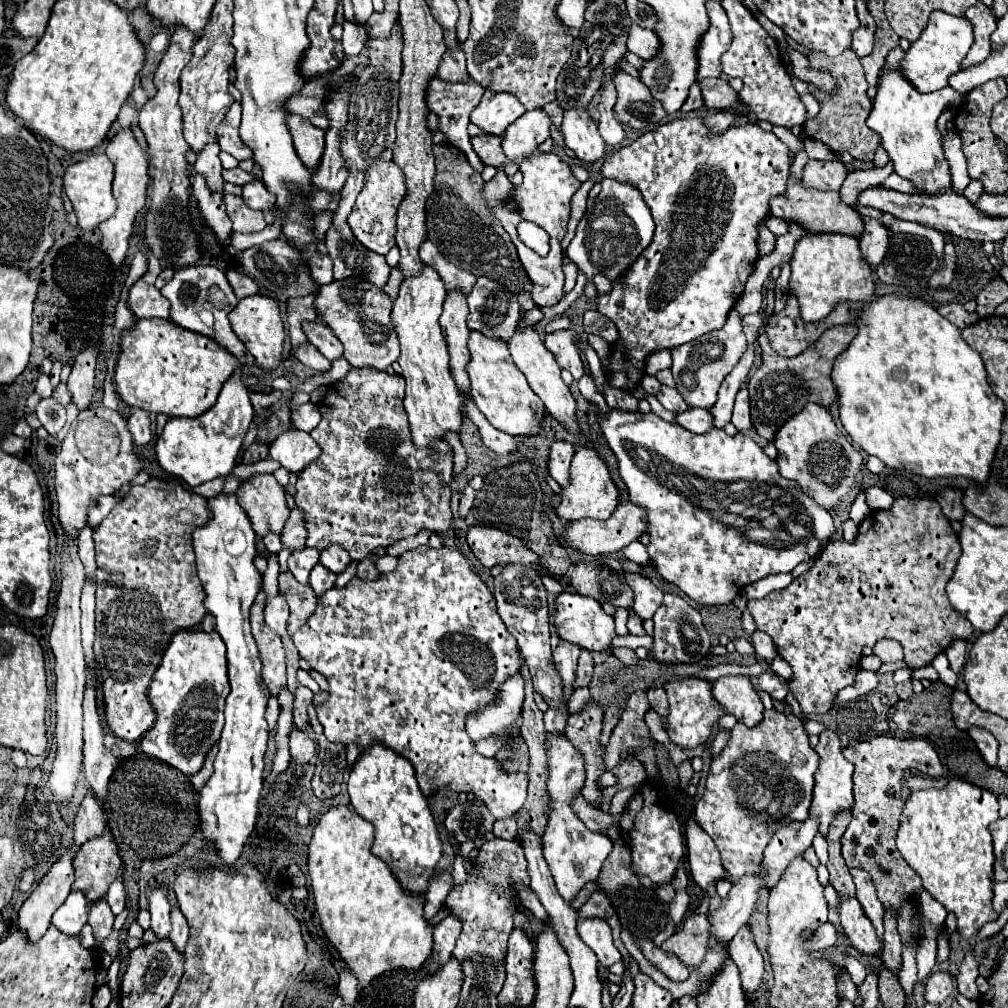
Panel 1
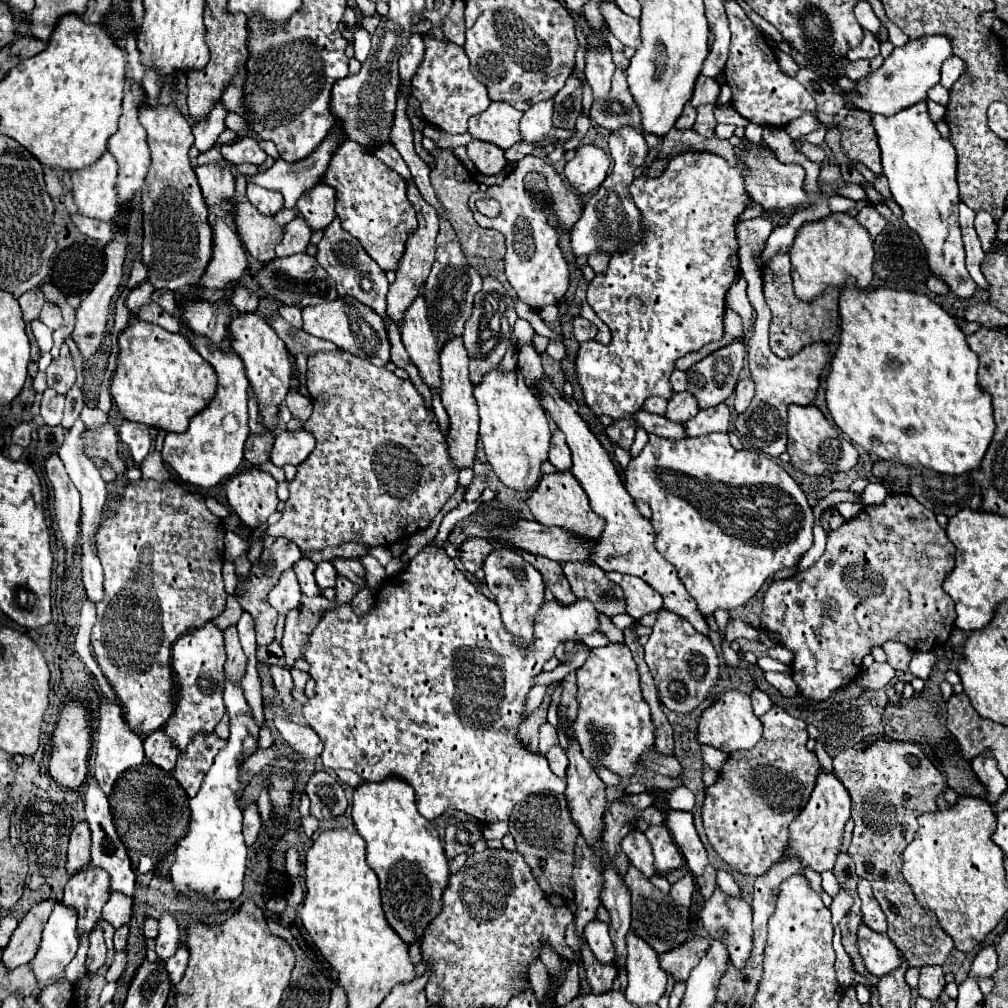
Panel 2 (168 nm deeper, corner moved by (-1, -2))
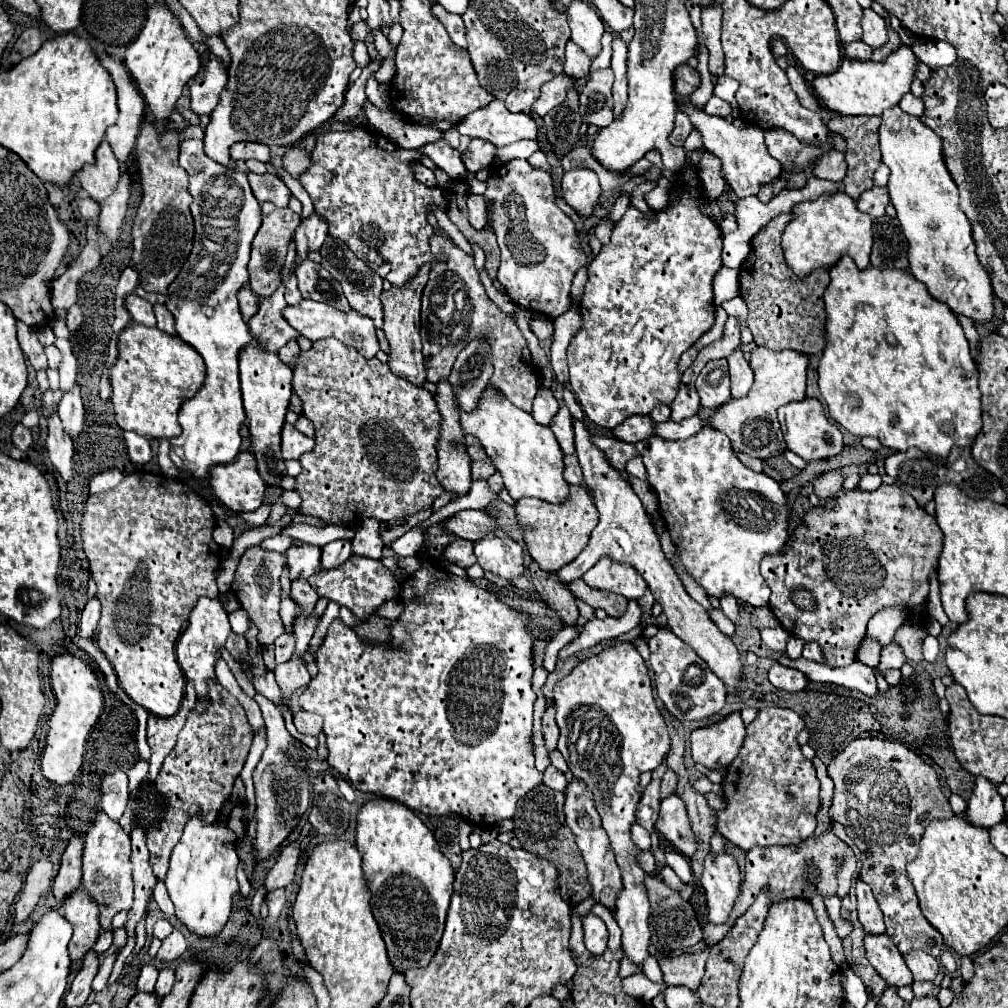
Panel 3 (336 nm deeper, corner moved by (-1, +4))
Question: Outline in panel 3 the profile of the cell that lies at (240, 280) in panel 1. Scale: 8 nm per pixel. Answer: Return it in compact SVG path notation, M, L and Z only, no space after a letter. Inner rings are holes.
M244 286L240 292L238 292L238 302L240 302L240 312L242 312L242 318L244 322L248 322L256 312L258 312L258 296L248 288Z

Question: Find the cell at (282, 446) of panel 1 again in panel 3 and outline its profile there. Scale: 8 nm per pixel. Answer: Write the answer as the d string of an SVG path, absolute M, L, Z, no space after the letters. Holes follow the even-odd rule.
M284 424L282 428L282 458L300 458L302 454L310 452L314 448L314 438L304 436L300 430L296 430L292 424Z

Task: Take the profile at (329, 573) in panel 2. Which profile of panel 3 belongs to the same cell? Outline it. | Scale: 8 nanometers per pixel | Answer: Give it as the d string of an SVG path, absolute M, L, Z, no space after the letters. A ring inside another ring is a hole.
M334 540L322 548L322 570L332 570L340 568L348 558L352 556L352 546L350 540Z

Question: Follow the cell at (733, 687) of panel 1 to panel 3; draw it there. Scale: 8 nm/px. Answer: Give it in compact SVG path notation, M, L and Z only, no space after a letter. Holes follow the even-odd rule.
M740 712L724 716L720 722L696 728L690 734L692 758L706 768L728 766L740 752L746 738L746 726Z

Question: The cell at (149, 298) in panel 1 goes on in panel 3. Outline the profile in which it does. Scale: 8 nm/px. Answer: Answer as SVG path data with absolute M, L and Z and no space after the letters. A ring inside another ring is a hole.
M154 304L154 314L158 320L158 328L168 334L174 334L174 316L168 312L168 308L164 304Z

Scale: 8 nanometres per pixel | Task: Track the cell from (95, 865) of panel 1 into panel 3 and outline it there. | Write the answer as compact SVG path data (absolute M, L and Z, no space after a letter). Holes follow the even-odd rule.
M82 886L78 890L74 890L62 902L60 912L64 914L64 918L74 928L74 936L70 940L70 958L72 958L72 962L84 958L84 954L88 950L92 950L94 942L98 940L98 934L100 934L100 920L98 920L100 908L94 902L96 900L92 900L92 896Z

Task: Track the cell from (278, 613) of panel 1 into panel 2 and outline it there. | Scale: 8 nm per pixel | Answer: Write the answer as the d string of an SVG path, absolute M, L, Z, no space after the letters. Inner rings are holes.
M284 570L282 578L270 592L270 604L276 608L278 614L288 614L294 606L298 606L300 598L302 598L302 592L294 576L294 570Z

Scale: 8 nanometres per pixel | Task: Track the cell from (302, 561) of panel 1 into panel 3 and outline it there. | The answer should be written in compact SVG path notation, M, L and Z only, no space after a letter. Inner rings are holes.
M304 578L292 580L292 596L294 596L296 604L300 606L298 612L310 612L314 608L314 604L318 602L318 592Z

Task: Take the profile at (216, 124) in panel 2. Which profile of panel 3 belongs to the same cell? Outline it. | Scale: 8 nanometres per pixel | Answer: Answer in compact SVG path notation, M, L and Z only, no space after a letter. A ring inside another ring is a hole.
M210 52L210 60L206 62L204 72L196 76L190 84L190 100L192 100L192 112L198 116L210 116L214 108L220 102L220 94L226 88L228 74L220 66L218 58Z

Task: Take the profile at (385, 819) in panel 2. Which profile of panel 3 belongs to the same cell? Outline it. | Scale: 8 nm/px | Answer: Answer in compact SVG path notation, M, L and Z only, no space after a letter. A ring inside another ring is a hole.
M374 798L362 804L356 816L356 848L364 858L362 870L372 890L372 912L382 930L390 962L396 972L406 972L412 966L426 966L440 944L454 882L454 868L440 852L432 830L406 804L390 798Z

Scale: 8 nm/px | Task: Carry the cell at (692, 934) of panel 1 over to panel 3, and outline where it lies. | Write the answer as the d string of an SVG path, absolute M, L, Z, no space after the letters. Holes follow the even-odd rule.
M708 948L678 956L666 956L660 960L660 968L664 972L664 980L668 986L686 986L696 990L704 976L706 960L708 960Z

